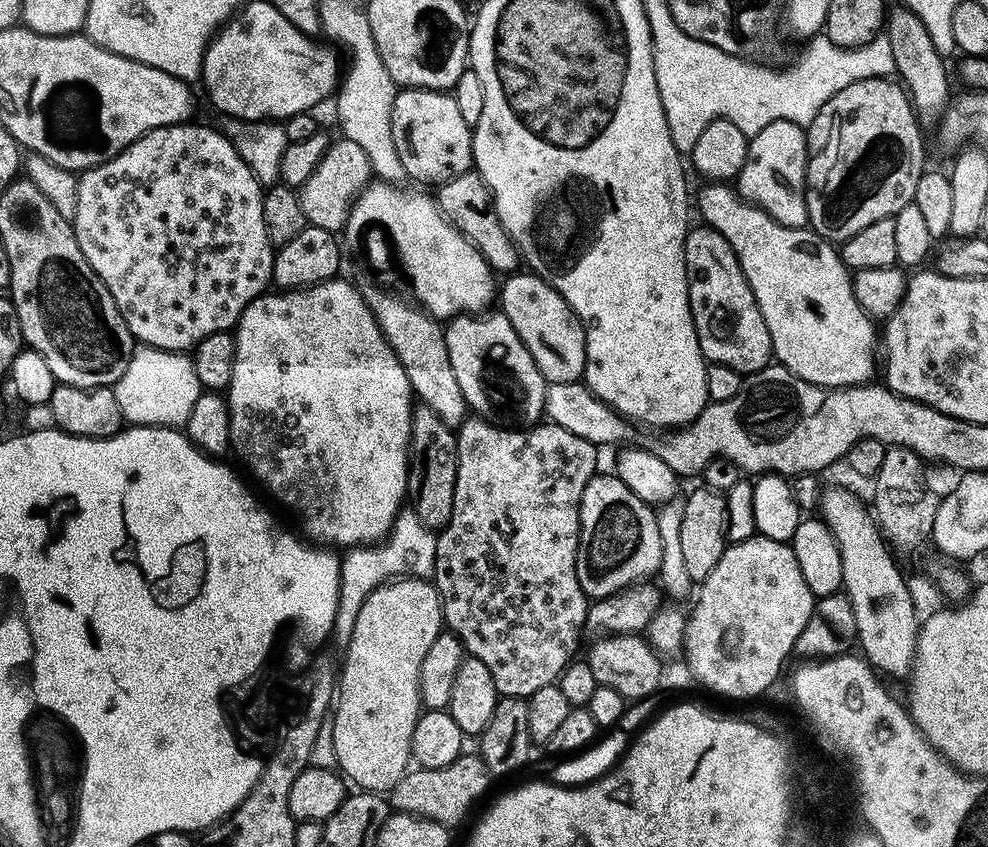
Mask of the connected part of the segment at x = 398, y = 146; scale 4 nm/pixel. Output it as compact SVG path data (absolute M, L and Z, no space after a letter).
M401 87L394 98L393 114L391 115L391 133L393 134L394 147L398 152L399 161L402 162L402 173L409 176L412 181L420 186L432 184L439 186L450 182L450 178L458 178L458 174L473 171L472 162L472 130L462 118L458 110L458 102L447 91L432 91L430 89Z

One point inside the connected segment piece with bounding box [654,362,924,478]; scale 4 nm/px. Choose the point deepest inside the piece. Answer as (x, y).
(779, 424)

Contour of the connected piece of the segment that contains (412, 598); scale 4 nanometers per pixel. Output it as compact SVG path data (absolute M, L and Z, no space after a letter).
M400 578L397 580L389 581L384 584L382 587L379 587L378 590L372 591L370 595L367 596L366 602L362 604L362 609L358 612L358 618L354 622L354 630L350 634L350 638L348 639L348 643L346 645L346 651L348 651L348 657L344 660L344 670L342 666L342 675L338 680L338 695L334 700L334 711L331 713L330 719L332 725L334 726L334 754L336 755L336 763L338 765L339 771L343 773L345 777L349 781L352 780L356 783L355 787L357 789L363 790L365 792L378 792L381 794L387 793L394 785L399 782L401 778L403 778L404 773L409 771L410 763L411 763L411 752L412 752L412 740L414 734L414 726L417 725L418 720L422 715L422 705L420 703L420 671L422 670L422 658L426 658L426 650L430 650L430 646L434 646L434 642L438 639L442 631L442 609L440 607L440 595L436 592L435 583L429 582L424 578Z

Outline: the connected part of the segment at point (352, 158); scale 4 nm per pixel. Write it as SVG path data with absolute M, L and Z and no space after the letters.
M345 138L337 139L329 143L318 166L314 166L314 174L310 174L310 178L306 178L306 182L298 189L302 214L305 215L307 223L335 234L343 229L353 202L360 195L360 191L368 187L374 176L370 158L361 146Z

